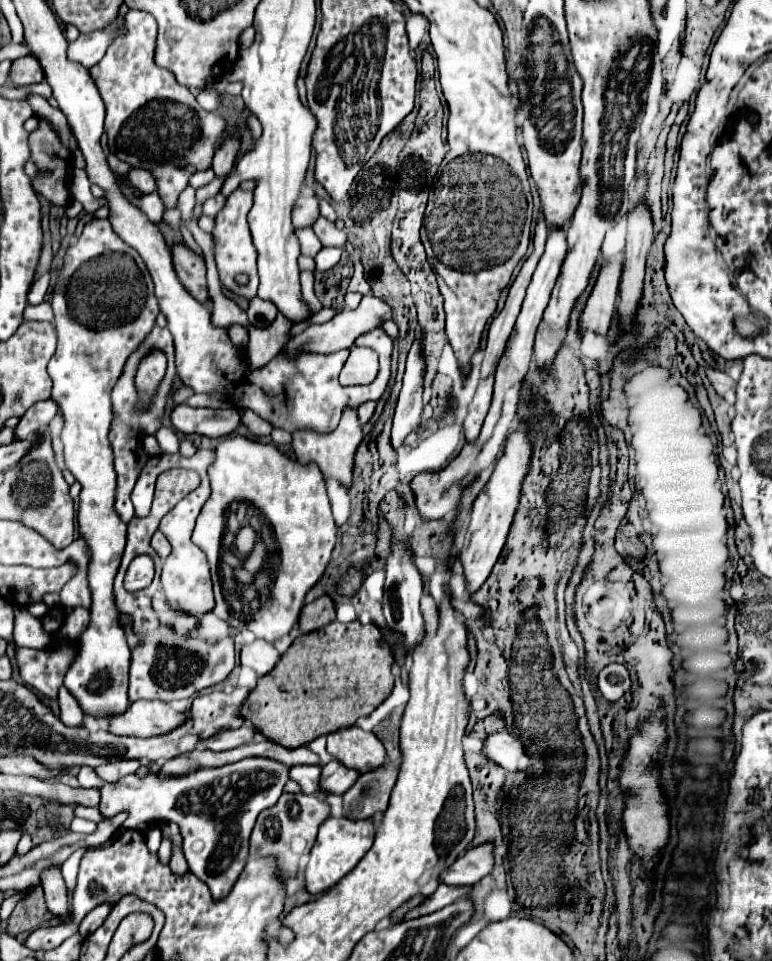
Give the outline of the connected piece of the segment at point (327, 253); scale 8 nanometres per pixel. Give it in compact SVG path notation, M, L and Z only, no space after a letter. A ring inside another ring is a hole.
M323 247L317 255L315 255L315 265L317 265L317 271L327 271L331 267L335 267L341 259L341 249L339 247Z

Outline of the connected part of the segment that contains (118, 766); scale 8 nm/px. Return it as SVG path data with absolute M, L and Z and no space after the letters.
M119 759L119 761L109 761L105 765L99 765L95 771L103 781L119 781L121 777L135 773L141 767L141 761L127 761L127 759Z

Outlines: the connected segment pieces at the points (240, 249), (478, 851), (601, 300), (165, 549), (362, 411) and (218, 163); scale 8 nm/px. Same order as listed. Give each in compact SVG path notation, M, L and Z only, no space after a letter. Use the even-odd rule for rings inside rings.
M235 189L229 197L227 197L227 203L225 207L217 213L215 217L215 229L213 229L213 237L215 237L215 261L217 261L217 269L219 269L219 279L221 283L243 295L243 297L255 297L257 295L257 265L255 265L255 259L257 259L257 251L253 247L253 241L251 241L251 233L249 233L249 225L247 225L247 213L253 205L253 195L251 191L241 191L241 189ZM237 275L247 275L249 277L249 283L247 285L239 285L235 281Z
M491 841L465 851L465 855L459 857L441 875L441 881L447 885L475 885L475 883L479 883L495 867L493 851L495 851L495 845Z
M617 255L609 259L605 267L601 267L593 293L587 301L587 307L581 313L581 335L585 335L589 329L597 333L609 331L611 317L615 311L615 301L617 301L621 265L623 265L623 255Z
M157 531L157 533L153 535L153 539L151 539L151 547L153 547L161 557L167 557L167 555L171 553L171 545L169 545L169 541L165 539L165 535L163 535L161 531Z
M367 401L367 403L363 403L363 405L359 405L359 409L357 409L357 415L359 415L359 423L361 425L365 425L371 417L373 417L373 413L375 413L375 401Z
M227 137L223 141L223 145L217 149L215 159L213 159L213 171L217 177L223 177L223 179L229 177L229 173L233 171L233 161L235 161L237 149L239 149L237 137Z

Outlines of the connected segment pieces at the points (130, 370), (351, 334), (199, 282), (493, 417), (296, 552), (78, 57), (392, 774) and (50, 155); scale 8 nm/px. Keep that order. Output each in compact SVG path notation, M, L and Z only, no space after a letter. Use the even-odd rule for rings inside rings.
M153 327L151 335L147 337L147 341L140 345L135 353L129 357L129 361L125 364L123 375L121 379L117 381L117 385L113 387L113 393L111 393L111 399L113 399L113 407L115 407L115 421L113 421L113 427L111 427L111 433L109 433L109 441L111 441L111 447L113 447L113 453L115 453L115 471L117 471L117 495L115 495L115 511L117 515L121 517L123 523L129 523L133 517L135 517L135 511L133 511L133 505L131 505L131 499L129 499L129 493L143 469L143 465L147 463L149 455L143 453L143 435L153 435L161 429L161 419L165 415L165 405L173 393L173 381L177 377L177 369L175 369L175 351L173 351L173 337L169 333L169 329L163 329L163 327ZM153 347L161 349L165 355L167 355L167 373L165 373L165 379L159 387L159 393L151 405L149 411L145 413L135 413L135 403L137 403L137 391L135 391L135 371L137 370L139 361L147 355Z
M365 295L359 304L357 309L349 311L345 309L343 313L335 315L331 321L323 323L323 325L315 325L315 323L309 323L307 329L299 335L295 335L287 345L285 349L287 351L297 351L297 349L303 349L303 351L313 351L313 353L333 353L333 351L341 351L341 349L351 349L355 339L367 331L373 331L375 327L381 325L381 321L385 319L385 315L391 313L391 307L387 307L385 301L379 301L377 297L371 297L371 295Z
M173 245L173 265L177 271L179 281L183 287L199 301L207 303L209 301L209 289L207 289L207 279L205 279L205 261L197 253L193 253L185 245Z
M551 229L549 233L549 239L547 239L547 247L545 247L545 253L533 273L533 279L527 287L527 295L525 295L525 301L523 301L523 307L521 307L521 313L517 317L517 323L515 323L515 329L507 341L507 347L505 347L505 353L497 365L497 375L495 375L495 391L493 391L493 403L491 403L491 409L489 409L489 415L483 423L483 429L479 433L479 441L475 441L475 445L465 445L461 449L461 453L441 471L435 471L435 473L421 473L417 475L413 481L411 481L411 491L415 493L417 497L417 507L419 507L419 513L423 519L443 519L447 515L451 515L459 503L461 503L461 497L463 497L463 489L467 489L467 485L471 485L471 481L475 481L475 477L481 477L481 473L485 469L489 469L499 451L501 451L501 445L505 443L505 429L509 429L511 421L515 419L517 415L517 407L521 403L521 387L523 387L523 381L525 381L525 375L529 371L529 363L531 363L531 353L533 353L533 339L535 339L535 331L537 331L537 325L541 321L541 315L551 299L551 291L553 291L553 285L555 285L555 279L559 275L559 269L561 269L561 263L567 255L567 241L565 241L565 231L563 229Z
M233 435L233 439L223 439L219 443L217 459L209 467L209 479L211 497L197 519L193 543L199 545L199 549L205 551L209 563L213 563L213 575L217 575L219 571L219 553L227 525L227 509L233 501L245 501L257 507L275 531L281 563L271 587L269 603L261 605L263 613L251 613L253 617L249 621L245 621L245 617L241 621L241 611L227 611L231 627L249 629L255 633L255 637L275 643L279 637L289 635L293 625L299 621L301 607L305 605L305 595L325 573L329 555L335 547L337 527L333 523L323 475L317 465L301 465L291 461L273 443L259 443Z
M123 3L119 7L119 13L117 13L115 21L109 21L105 25L105 29L95 31L91 35L79 35L73 43L69 43L69 51L67 51L69 59L77 61L85 67L95 65L103 57L103 53L107 51L107 45L111 43L111 37L115 37L115 33L119 33L119 29L123 29L121 19L123 19L123 13L127 13L127 9L129 7Z
M387 763L367 775L363 773L359 781L343 795L343 815L349 819L367 819L377 811L387 809L397 773L399 767L391 767Z
M38 118L39 127L35 133L29 133L29 149L31 149L31 161L37 165L37 175L35 179L31 179L31 185L35 189L35 193L39 193L41 197L45 197L51 205L55 207L65 207L67 203L71 203L71 171L73 171L73 155L71 149L67 149L61 141L59 141L59 133L49 125L46 120Z

